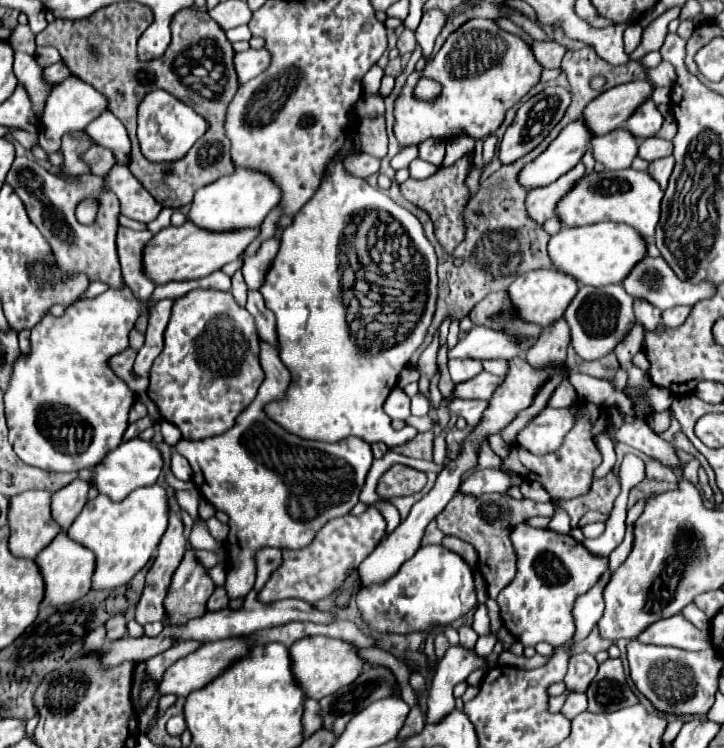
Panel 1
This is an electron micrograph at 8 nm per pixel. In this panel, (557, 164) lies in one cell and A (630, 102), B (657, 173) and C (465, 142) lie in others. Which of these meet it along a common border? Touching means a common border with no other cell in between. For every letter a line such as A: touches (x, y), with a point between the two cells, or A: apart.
A: touches (586, 127)
B: apart
C: apart

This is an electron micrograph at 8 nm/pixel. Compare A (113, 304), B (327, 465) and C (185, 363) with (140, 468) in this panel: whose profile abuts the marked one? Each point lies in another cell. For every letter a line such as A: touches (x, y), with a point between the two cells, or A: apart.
A: touches (105, 455)
B: apart
C: apart

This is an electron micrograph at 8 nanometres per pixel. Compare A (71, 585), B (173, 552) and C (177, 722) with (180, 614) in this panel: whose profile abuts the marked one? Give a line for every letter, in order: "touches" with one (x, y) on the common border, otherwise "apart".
A: apart
B: touches (169, 586)
C: apart

